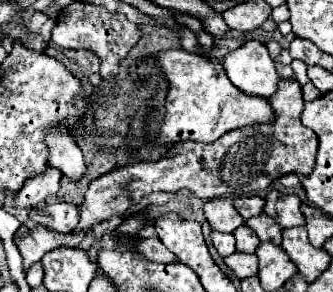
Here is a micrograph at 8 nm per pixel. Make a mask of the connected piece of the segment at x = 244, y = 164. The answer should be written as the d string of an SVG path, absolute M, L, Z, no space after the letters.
M279 80L277 92L269 98L269 104L277 116L271 124L253 124L227 132L215 140L215 144L191 144L179 142L171 146L171 154L159 158L157 162L137 162L95 178L85 194L81 210L79 228L91 228L113 214L123 216L127 208L137 204L143 196L163 190L177 192L189 188L199 198L231 198L253 194L271 186L283 174L307 174L315 166L317 136L313 130L301 124L303 96L301 86L295 80Z

